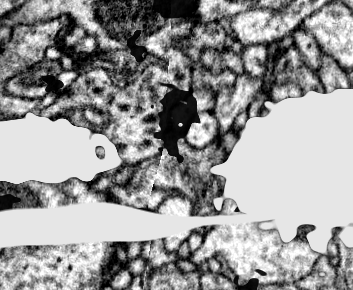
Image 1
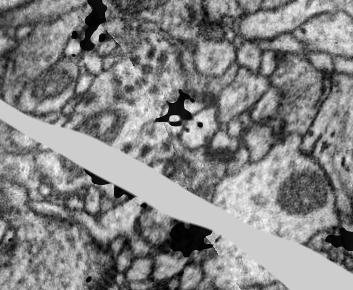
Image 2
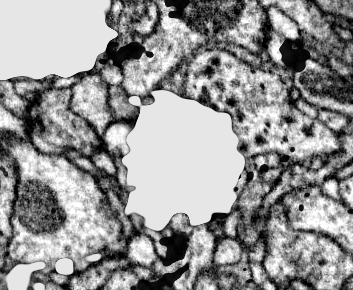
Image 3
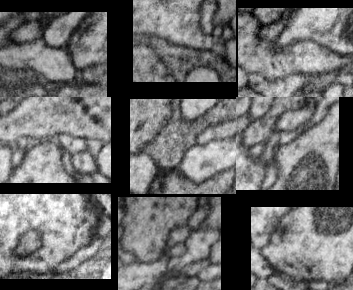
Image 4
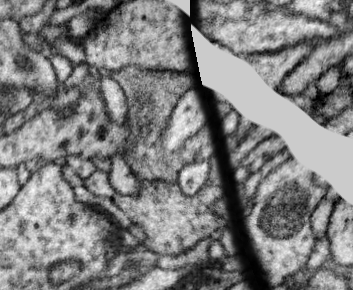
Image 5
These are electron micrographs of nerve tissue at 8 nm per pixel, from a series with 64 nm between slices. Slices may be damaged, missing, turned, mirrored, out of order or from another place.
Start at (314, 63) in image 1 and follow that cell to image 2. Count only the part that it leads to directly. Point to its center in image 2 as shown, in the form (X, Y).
(323, 61)

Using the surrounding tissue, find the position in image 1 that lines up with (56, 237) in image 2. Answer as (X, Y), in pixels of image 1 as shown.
(47, 201)

